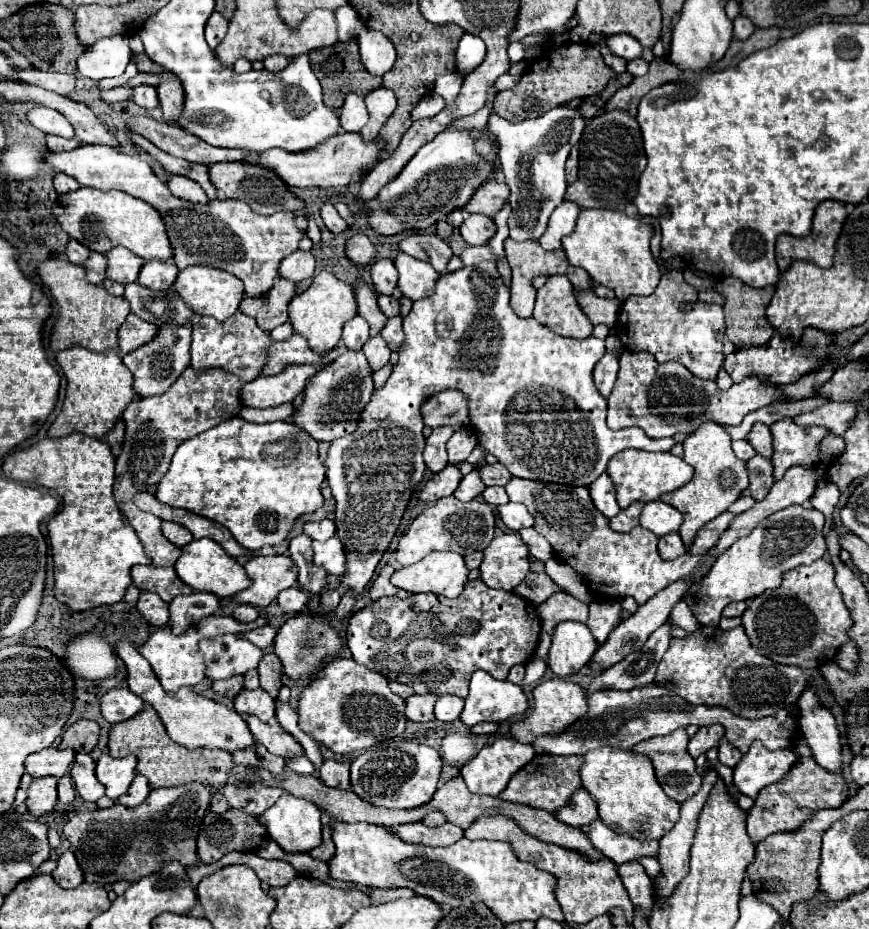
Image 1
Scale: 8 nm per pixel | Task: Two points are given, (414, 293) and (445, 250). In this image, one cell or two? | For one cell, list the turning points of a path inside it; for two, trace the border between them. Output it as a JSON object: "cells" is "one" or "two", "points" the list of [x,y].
{"cells":"two","points":[[399,251],[405,252],[418,260],[430,263],[434,270],[439,273]]}

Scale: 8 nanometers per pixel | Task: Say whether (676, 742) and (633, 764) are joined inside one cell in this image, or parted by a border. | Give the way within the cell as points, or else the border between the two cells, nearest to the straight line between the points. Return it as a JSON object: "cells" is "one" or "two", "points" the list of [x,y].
{"cells":"two","points":[[632,749],[636,754],[646,755],[652,760],[655,775],[662,790],[664,790],[666,796],[680,803]]}

